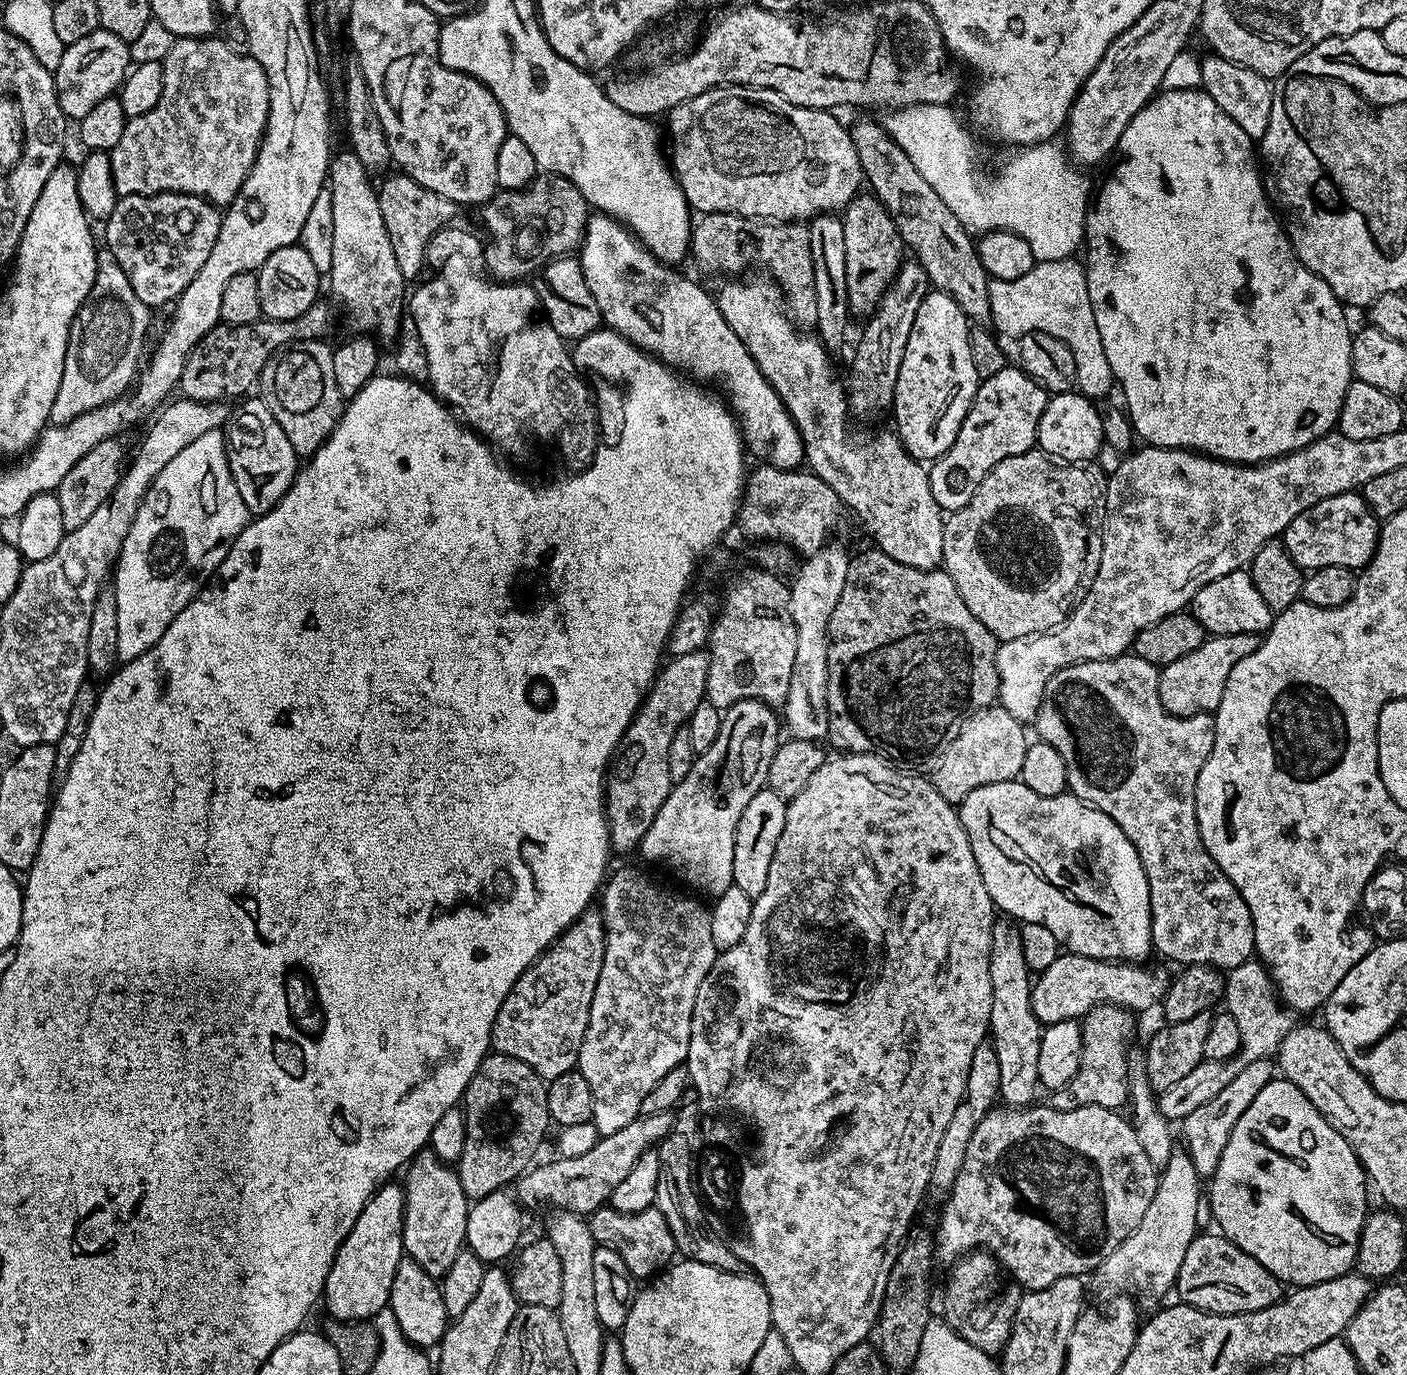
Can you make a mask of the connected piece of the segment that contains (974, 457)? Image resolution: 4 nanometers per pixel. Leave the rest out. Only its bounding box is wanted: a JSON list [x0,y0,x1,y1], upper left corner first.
[927,366,1049,514]

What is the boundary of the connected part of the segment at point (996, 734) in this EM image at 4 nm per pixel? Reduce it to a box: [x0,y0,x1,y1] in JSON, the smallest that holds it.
[930,706,1030,806]

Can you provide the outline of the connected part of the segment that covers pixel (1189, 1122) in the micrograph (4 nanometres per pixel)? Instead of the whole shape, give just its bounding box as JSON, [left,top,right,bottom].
[1182,1059,1274,1178]

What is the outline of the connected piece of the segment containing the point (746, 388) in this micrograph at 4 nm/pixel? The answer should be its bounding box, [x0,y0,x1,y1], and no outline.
[578,215,806,470]

